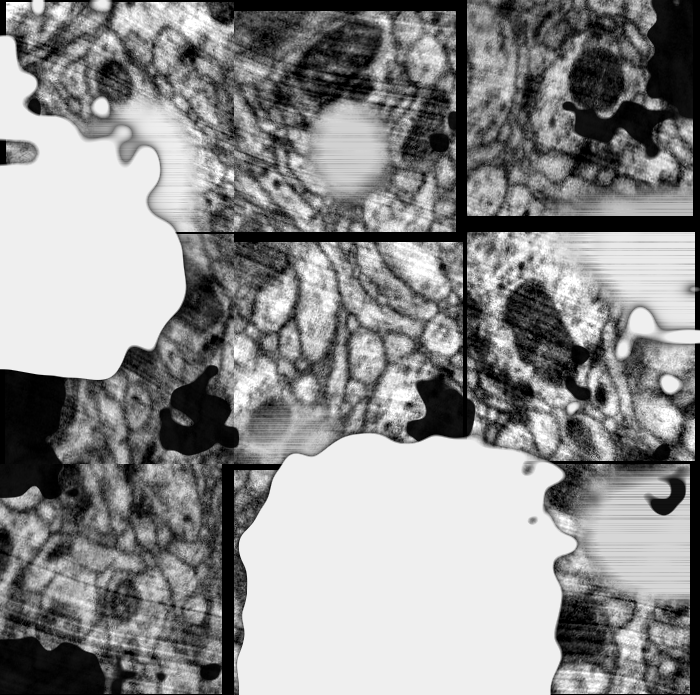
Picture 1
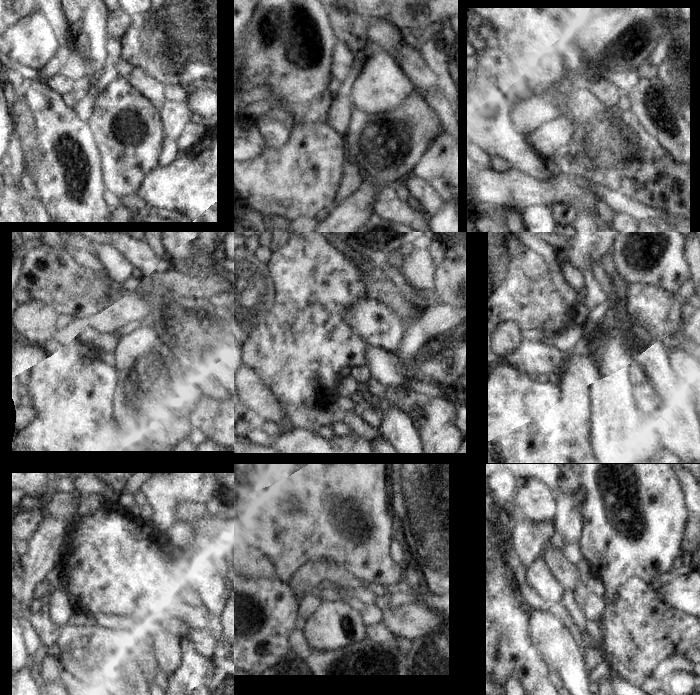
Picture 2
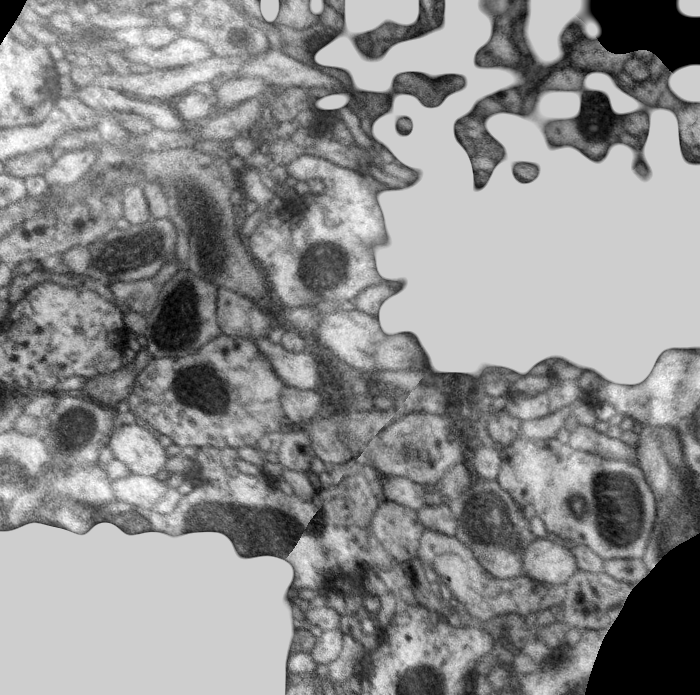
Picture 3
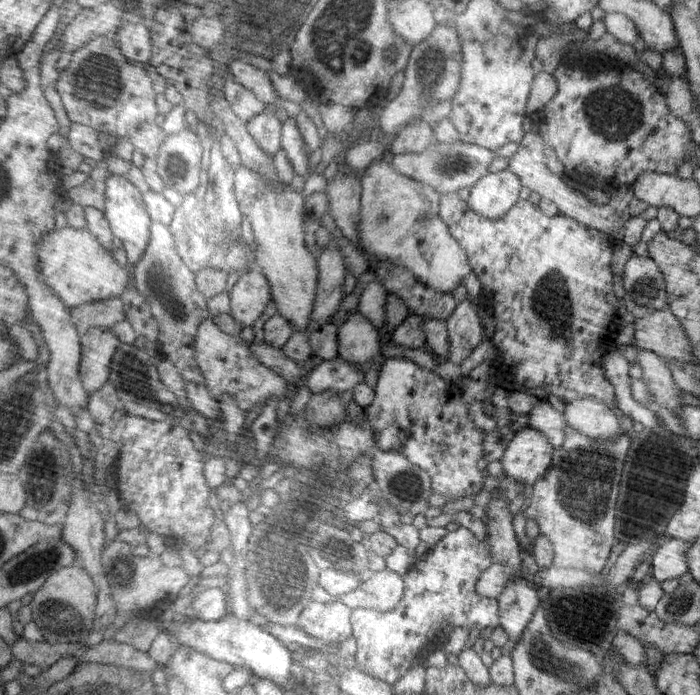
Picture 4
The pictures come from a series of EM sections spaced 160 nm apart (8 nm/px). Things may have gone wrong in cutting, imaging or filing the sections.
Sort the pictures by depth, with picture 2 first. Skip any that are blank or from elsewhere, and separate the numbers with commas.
2, 3, 1, 4

